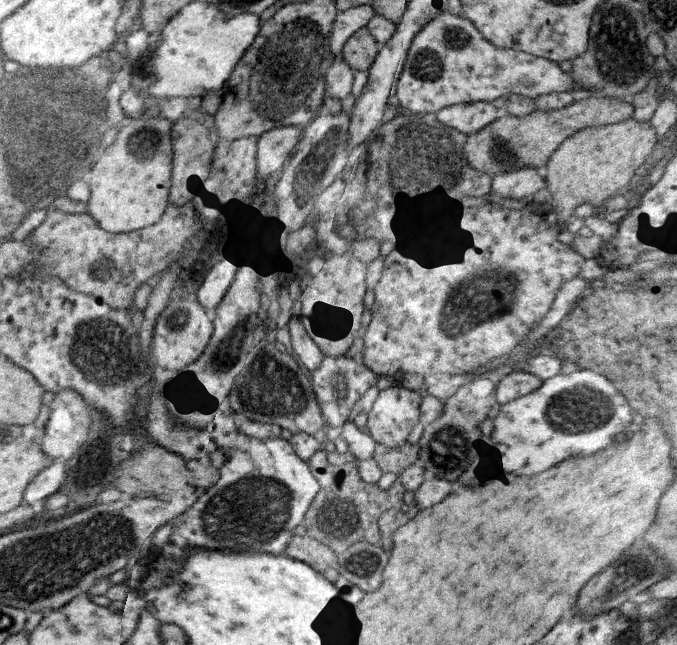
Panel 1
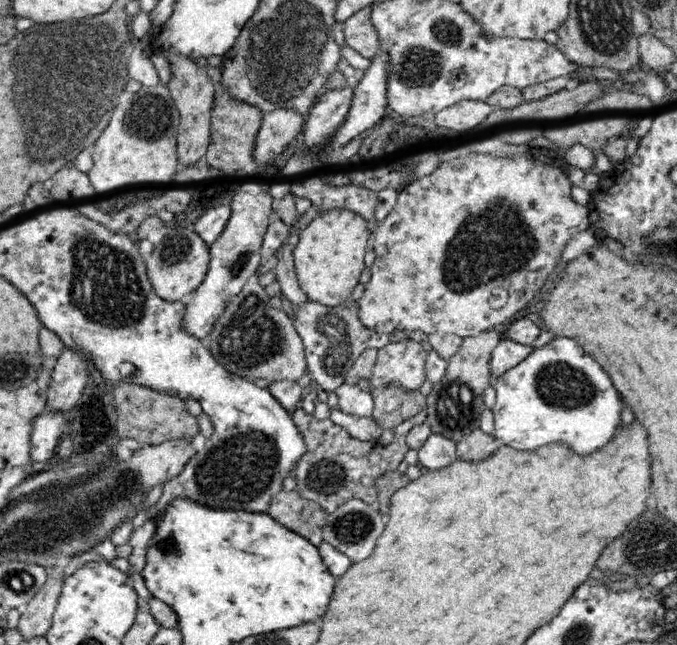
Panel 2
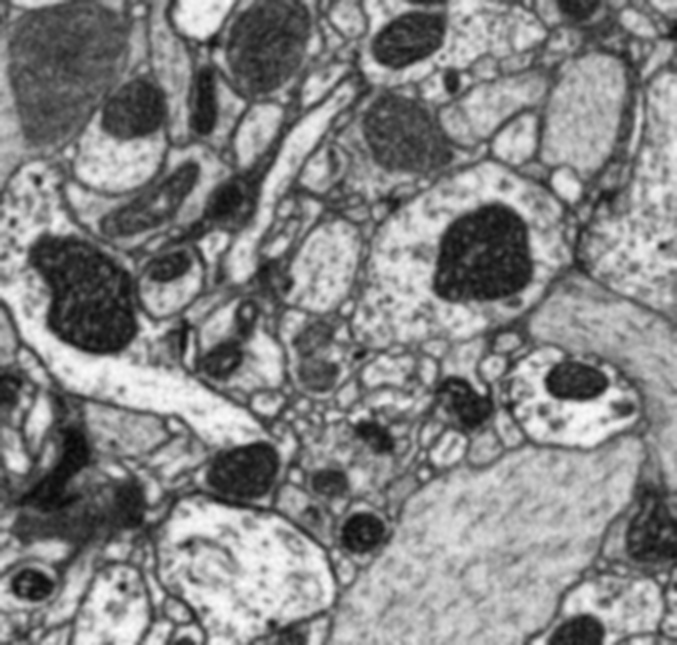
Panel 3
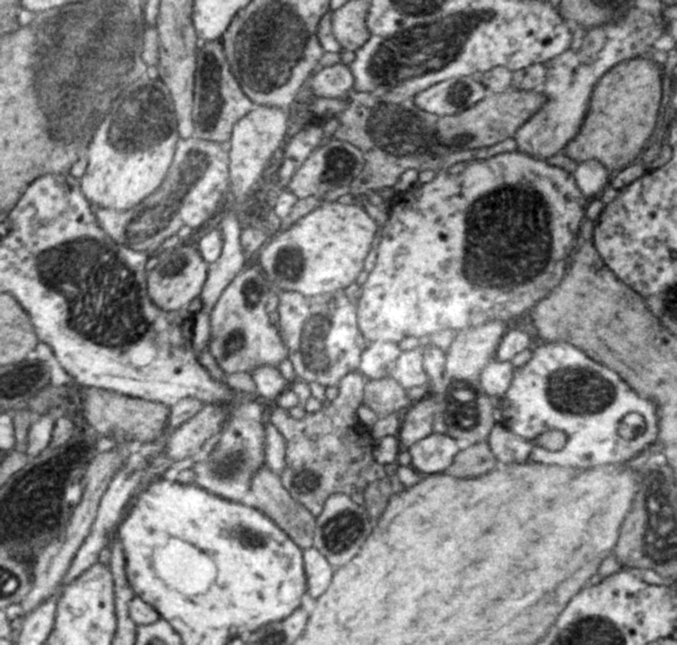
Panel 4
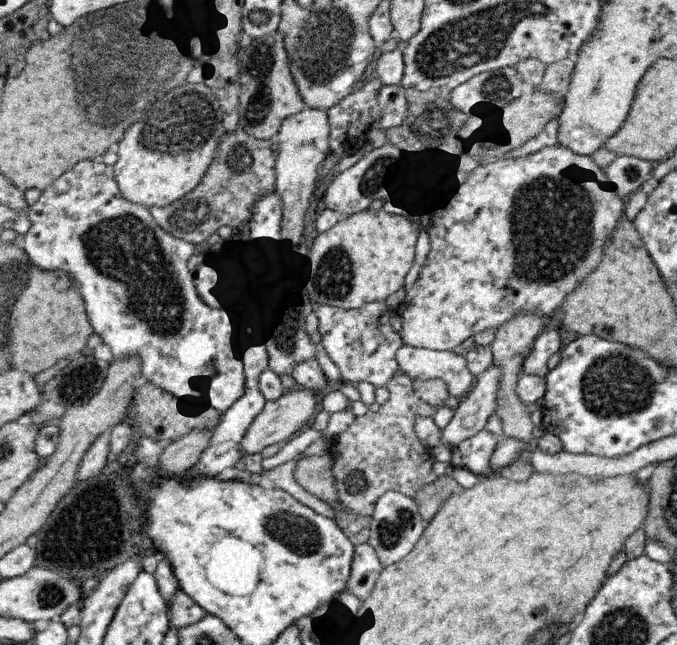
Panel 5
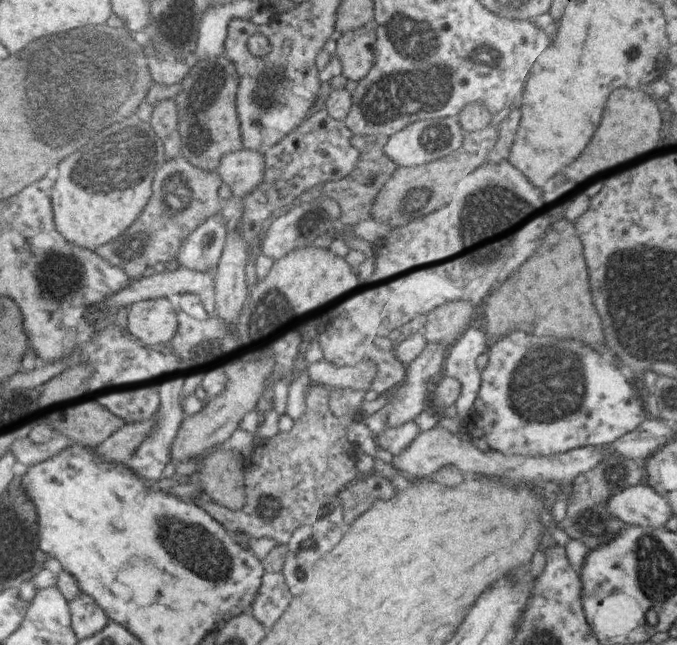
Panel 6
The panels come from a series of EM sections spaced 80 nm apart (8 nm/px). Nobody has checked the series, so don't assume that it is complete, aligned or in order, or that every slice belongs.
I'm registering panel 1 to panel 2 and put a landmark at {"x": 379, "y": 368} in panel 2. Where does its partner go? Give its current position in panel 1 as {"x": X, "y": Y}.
{"x": 375, "y": 413}

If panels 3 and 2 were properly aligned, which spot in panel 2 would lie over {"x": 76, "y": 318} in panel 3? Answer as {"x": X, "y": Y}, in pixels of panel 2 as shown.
{"x": 93, "y": 298}

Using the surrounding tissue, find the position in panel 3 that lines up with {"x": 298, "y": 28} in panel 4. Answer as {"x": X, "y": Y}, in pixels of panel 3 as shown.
{"x": 296, "y": 22}

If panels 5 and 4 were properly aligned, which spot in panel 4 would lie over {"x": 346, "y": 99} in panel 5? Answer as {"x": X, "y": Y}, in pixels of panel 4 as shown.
{"x": 293, "y": 102}

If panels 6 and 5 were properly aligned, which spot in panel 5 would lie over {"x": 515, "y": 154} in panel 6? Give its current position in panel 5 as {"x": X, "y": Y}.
{"x": 562, "y": 128}

